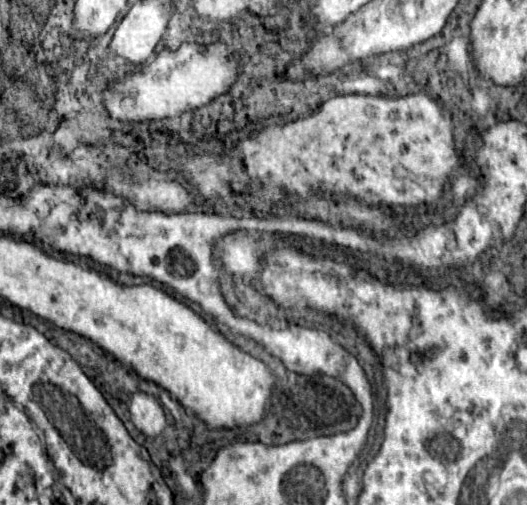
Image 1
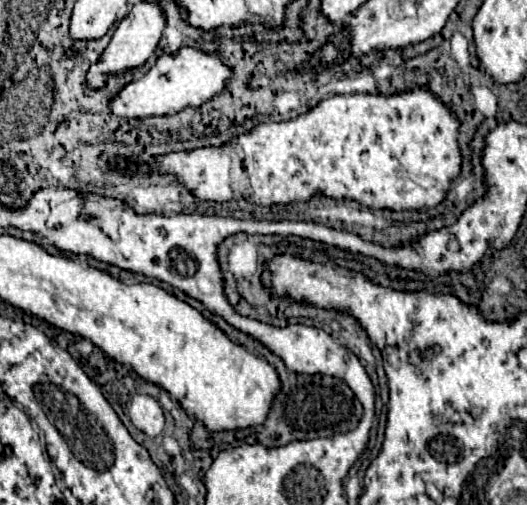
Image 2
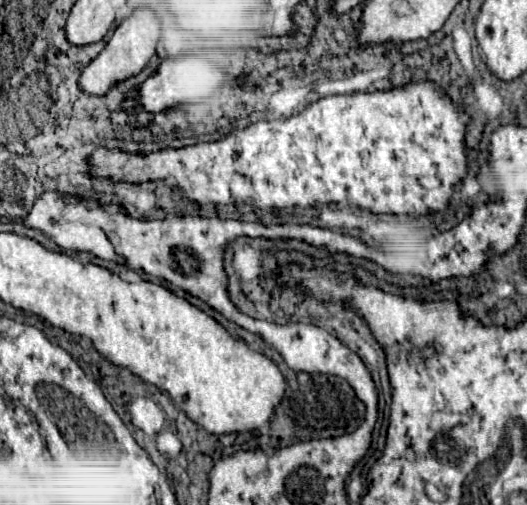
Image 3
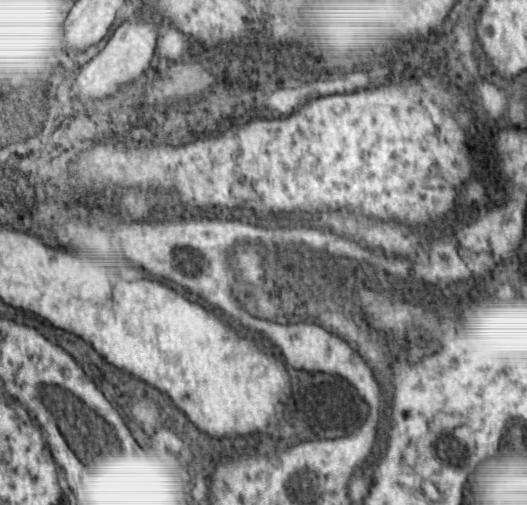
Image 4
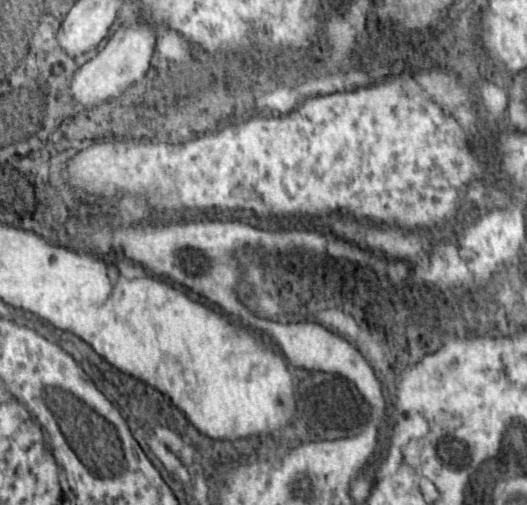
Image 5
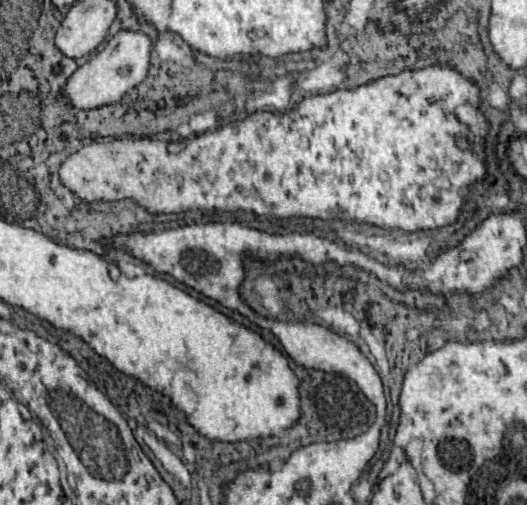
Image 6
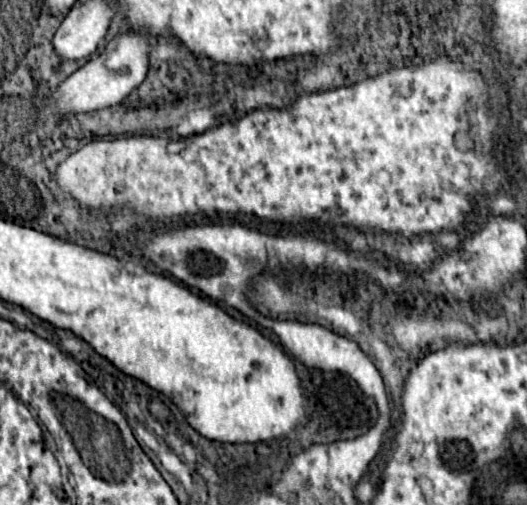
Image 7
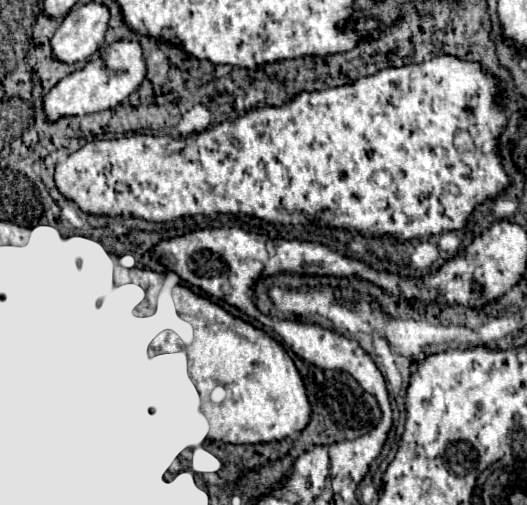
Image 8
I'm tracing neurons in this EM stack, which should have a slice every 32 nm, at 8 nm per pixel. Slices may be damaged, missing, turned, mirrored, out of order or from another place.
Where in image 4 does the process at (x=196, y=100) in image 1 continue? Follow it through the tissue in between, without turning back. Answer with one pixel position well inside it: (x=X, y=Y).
(x=180, y=80)

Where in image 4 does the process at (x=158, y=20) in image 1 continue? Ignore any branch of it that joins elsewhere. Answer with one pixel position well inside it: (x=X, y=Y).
(x=127, y=57)

